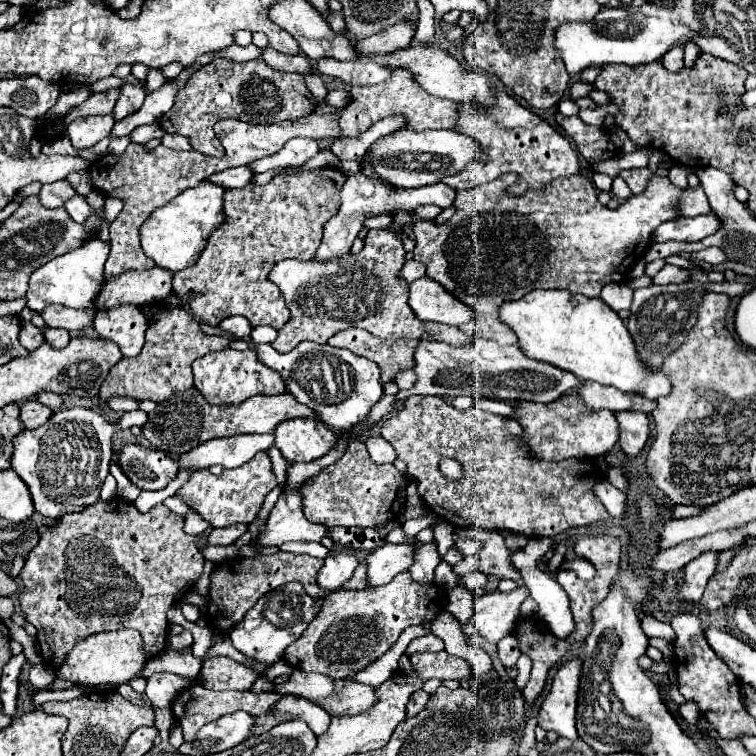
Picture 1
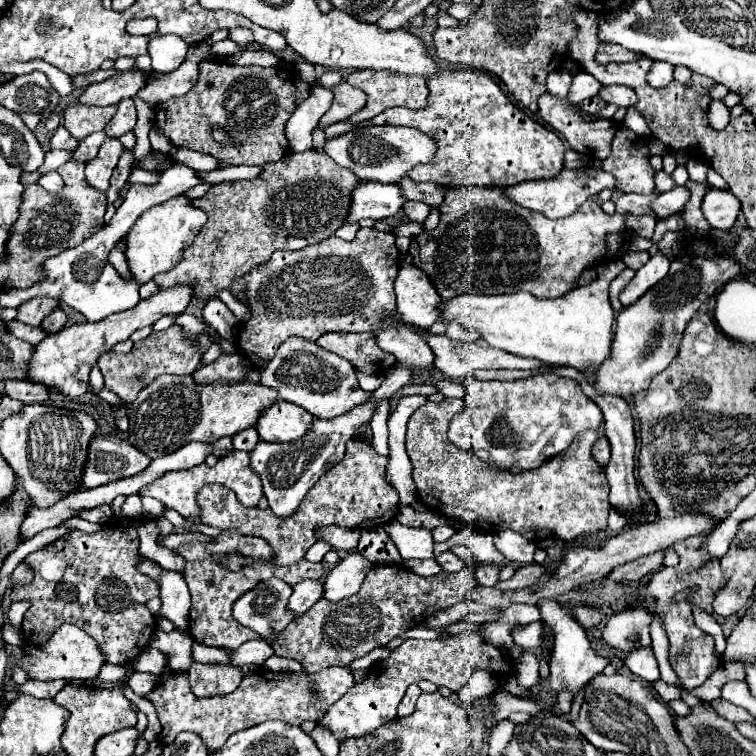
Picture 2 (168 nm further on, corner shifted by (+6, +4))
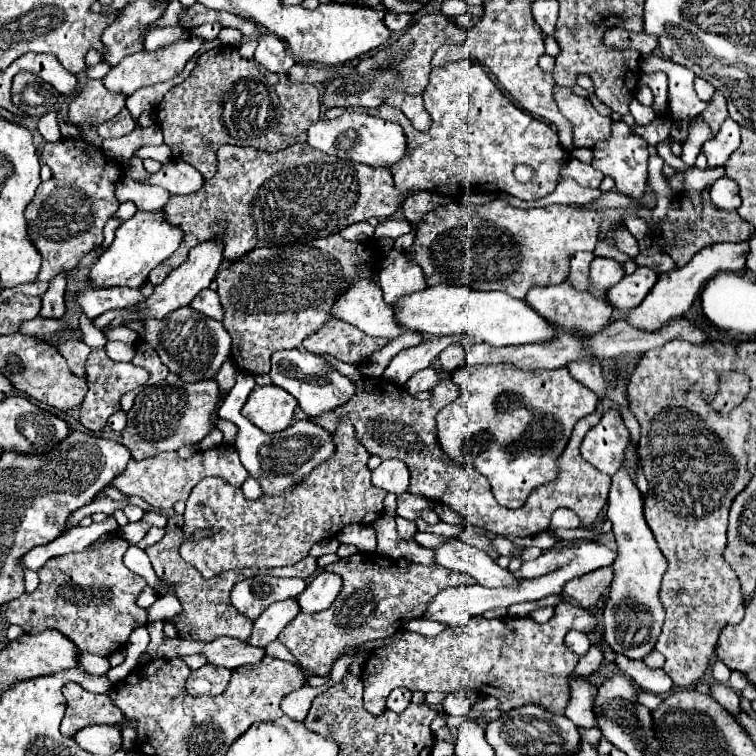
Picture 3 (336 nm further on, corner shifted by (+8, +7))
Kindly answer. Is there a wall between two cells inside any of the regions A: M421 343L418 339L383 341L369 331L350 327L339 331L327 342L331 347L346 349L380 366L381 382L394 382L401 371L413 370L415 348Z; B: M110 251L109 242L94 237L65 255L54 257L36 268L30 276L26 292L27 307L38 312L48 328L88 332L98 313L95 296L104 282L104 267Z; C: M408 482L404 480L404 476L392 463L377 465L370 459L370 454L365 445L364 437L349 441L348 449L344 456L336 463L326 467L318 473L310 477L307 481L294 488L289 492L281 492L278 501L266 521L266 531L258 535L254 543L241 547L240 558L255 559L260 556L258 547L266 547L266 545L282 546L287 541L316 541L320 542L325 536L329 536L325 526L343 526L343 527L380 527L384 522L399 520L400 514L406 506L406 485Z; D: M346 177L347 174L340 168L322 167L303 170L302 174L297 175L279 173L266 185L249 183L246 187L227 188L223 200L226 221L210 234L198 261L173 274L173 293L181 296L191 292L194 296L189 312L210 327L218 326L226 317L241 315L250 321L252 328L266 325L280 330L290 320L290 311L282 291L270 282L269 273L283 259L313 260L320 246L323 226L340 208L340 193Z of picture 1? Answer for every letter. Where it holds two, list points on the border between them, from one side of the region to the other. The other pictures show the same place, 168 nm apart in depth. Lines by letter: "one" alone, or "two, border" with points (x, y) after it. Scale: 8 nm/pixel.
A: one
B: two, border (93, 305), (88, 308), (75, 309), (71, 306), (53, 303), (47, 305), (39, 313)
C: two, border (299, 488), (298, 494), (303, 514), (312, 522), (320, 523), (324, 526)
D: one

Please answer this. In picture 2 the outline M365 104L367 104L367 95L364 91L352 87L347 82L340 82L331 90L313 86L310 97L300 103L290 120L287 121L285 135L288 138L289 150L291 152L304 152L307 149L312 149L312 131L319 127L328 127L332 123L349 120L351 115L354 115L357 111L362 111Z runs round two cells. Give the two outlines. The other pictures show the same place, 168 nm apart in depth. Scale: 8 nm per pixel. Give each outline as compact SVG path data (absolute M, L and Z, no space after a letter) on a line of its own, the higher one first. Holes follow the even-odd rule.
M340 82L331 91L334 92L334 101L332 101L330 109L320 118L319 126L321 128L328 127L332 123L349 120L351 115L362 111L367 104L367 95L364 91L352 87L347 82Z
M313 86L310 97L294 111L285 127L291 152L312 149L312 131L320 127L320 118L332 106L333 93L330 89Z

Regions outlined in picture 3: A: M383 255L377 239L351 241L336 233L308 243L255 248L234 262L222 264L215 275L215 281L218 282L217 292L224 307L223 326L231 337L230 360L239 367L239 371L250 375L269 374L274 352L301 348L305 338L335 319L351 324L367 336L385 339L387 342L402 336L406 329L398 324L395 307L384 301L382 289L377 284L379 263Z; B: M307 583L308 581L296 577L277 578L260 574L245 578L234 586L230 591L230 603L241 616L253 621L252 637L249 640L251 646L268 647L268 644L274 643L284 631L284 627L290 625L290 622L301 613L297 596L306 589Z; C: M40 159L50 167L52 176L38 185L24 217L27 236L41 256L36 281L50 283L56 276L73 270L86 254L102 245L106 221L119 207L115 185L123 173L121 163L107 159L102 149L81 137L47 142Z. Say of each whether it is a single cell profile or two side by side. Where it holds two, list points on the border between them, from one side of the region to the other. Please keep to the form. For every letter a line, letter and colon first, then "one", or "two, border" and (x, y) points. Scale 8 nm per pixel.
A: two, border (376, 283), (364, 271), (333, 304), (332, 313), (335, 318)
B: two, border (296, 597), (274, 601), (256, 619), (252, 620)
C: one

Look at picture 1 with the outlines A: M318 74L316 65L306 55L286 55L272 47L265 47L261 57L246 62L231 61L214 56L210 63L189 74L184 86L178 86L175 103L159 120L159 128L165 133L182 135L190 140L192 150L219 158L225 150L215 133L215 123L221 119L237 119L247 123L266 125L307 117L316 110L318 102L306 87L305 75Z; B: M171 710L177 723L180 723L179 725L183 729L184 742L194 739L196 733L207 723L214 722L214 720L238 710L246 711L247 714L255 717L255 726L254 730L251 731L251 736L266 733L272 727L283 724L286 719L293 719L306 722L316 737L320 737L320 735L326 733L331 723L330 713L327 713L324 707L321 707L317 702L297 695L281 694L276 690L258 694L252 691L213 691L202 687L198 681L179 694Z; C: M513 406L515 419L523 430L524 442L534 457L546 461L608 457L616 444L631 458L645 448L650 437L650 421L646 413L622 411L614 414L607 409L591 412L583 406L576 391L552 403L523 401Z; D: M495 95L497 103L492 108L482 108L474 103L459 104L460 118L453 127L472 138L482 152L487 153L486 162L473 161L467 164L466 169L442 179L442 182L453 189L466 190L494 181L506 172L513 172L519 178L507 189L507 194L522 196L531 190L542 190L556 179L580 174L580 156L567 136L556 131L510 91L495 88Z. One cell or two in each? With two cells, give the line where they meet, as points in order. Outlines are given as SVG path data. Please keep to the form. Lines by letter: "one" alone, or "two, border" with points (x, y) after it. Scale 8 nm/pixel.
A: two, border (261, 58), (276, 69), (285, 72), (298, 72), (303, 76)
B: two, border (281, 694), (272, 705), (271, 711), (285, 719)
C: two, border (616, 414), (615, 418), (618, 424), (617, 443)
D: one

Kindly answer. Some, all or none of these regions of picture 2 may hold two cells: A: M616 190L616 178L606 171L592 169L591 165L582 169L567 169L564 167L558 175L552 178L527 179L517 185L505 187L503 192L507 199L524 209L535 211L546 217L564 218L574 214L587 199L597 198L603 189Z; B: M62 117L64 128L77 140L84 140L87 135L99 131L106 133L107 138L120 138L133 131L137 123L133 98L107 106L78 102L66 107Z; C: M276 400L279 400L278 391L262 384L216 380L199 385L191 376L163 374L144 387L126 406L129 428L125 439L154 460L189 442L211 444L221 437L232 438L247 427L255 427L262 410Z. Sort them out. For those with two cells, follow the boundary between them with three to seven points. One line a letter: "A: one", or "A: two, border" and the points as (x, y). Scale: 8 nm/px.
A: one
B: two, border (117, 104), (114, 114), (105, 124), (103, 130)
C: one

